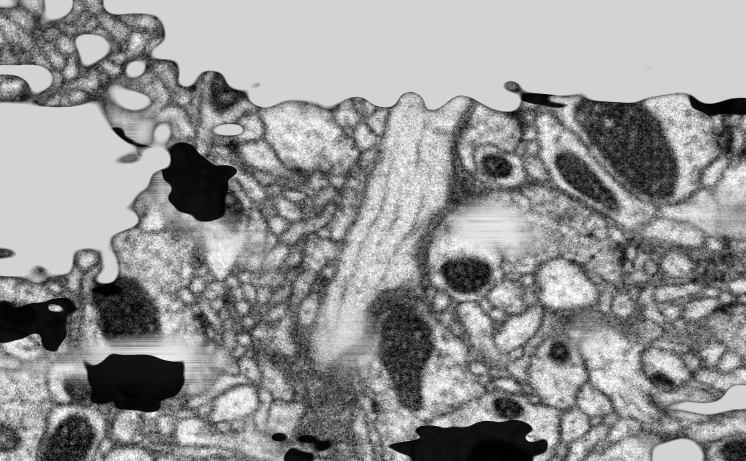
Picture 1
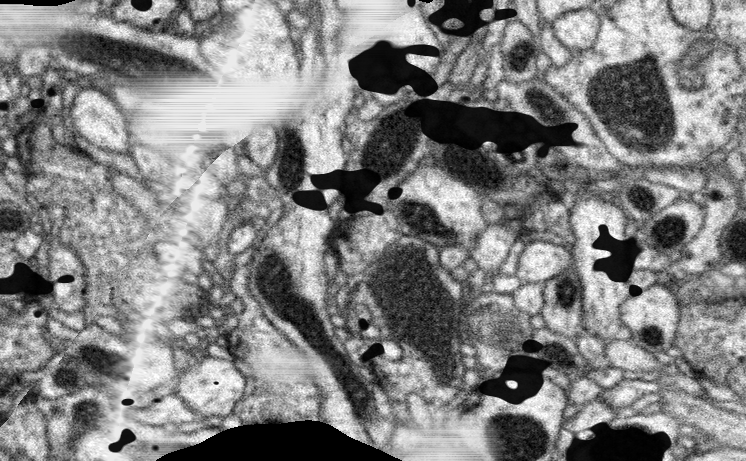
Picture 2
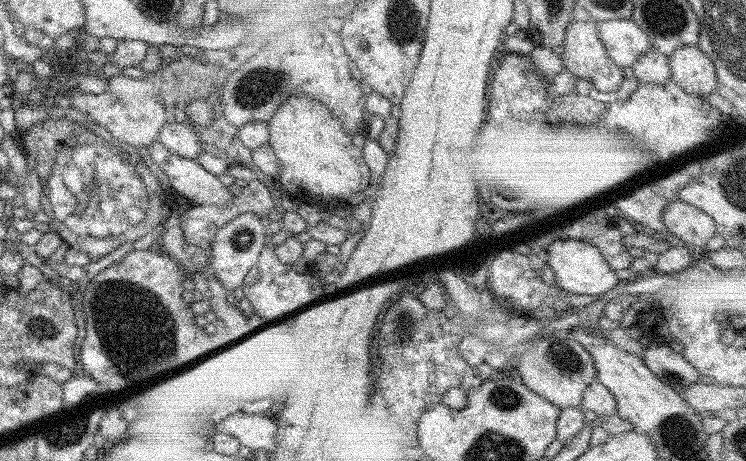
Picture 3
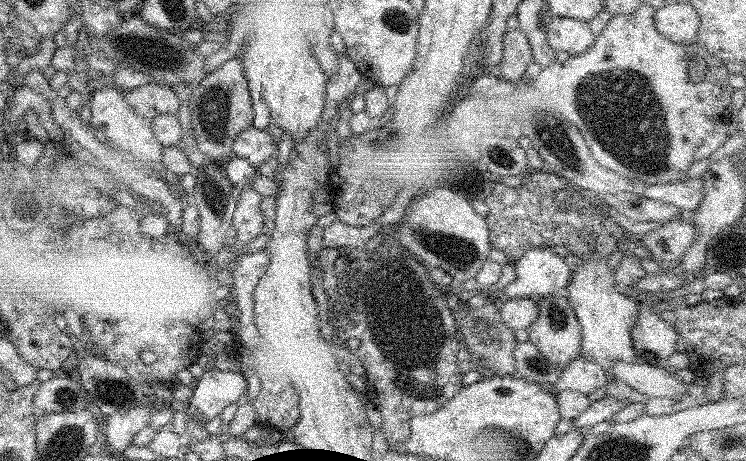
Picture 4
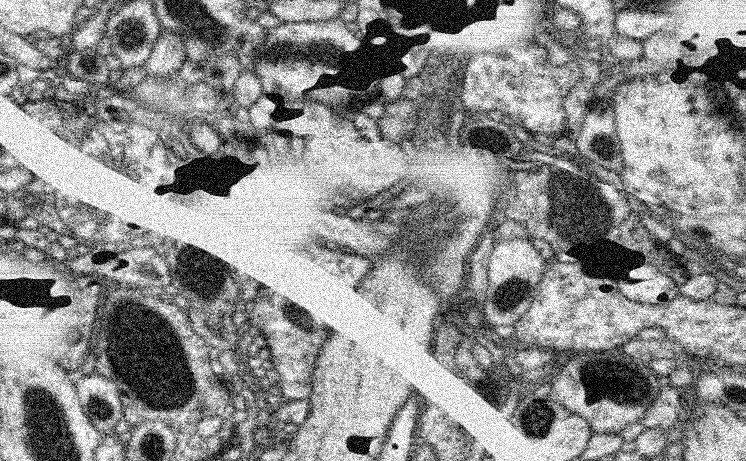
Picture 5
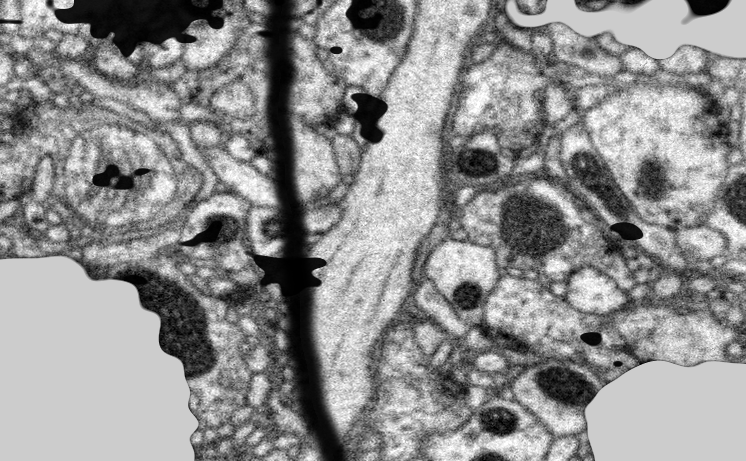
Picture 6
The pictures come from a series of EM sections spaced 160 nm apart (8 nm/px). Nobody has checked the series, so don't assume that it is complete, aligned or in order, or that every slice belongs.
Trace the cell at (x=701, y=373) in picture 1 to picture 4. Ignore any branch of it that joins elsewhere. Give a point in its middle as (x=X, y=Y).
(x=740, y=379)

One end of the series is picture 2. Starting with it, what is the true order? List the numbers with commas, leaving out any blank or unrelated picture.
2, 4, 1, 3, 6, 5

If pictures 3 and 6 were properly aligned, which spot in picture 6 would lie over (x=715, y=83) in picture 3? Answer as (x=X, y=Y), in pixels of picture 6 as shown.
(x=696, y=60)

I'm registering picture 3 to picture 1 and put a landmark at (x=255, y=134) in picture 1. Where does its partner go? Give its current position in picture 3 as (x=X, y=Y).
(x=260, y=147)

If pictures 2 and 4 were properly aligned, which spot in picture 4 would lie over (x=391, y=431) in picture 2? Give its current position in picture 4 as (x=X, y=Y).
(x=378, y=440)

